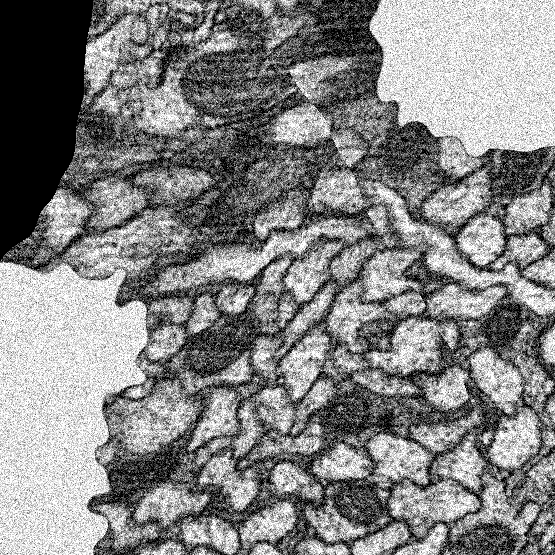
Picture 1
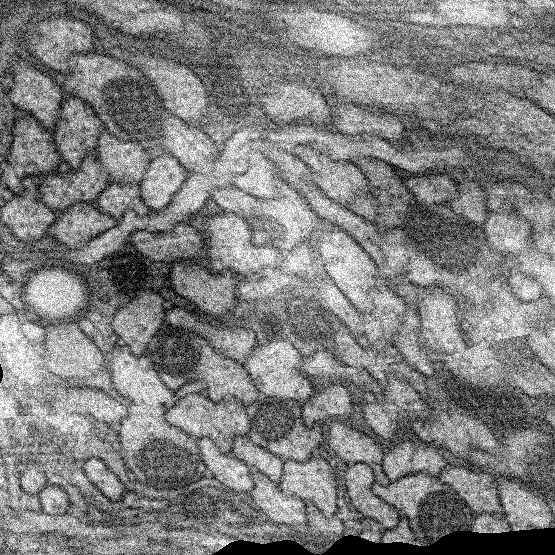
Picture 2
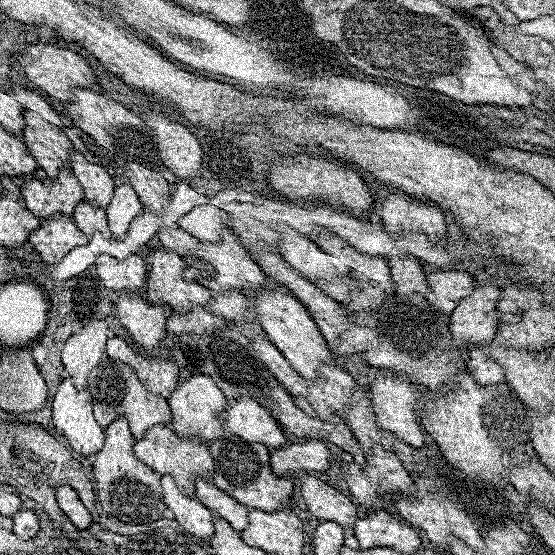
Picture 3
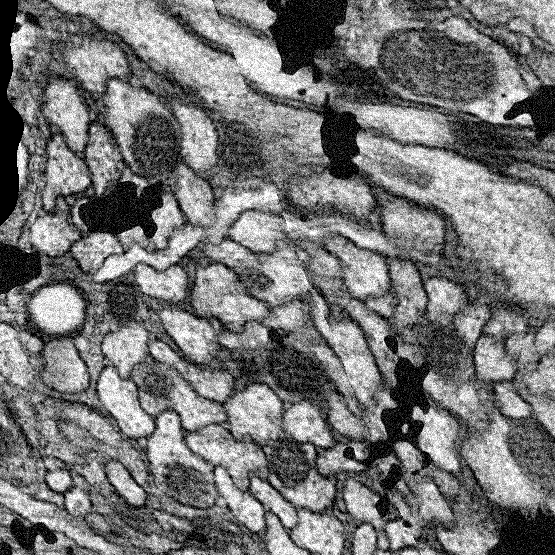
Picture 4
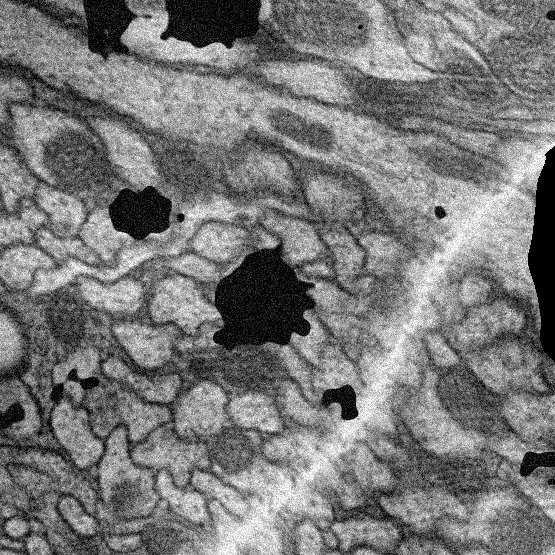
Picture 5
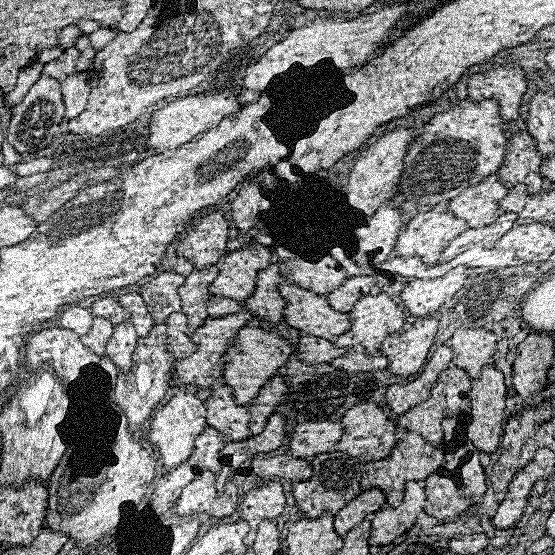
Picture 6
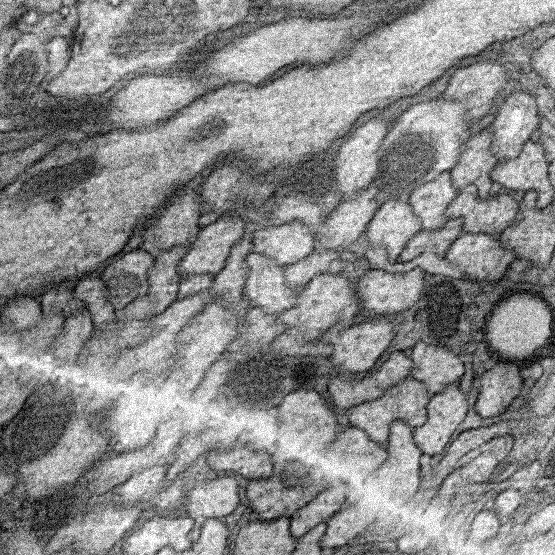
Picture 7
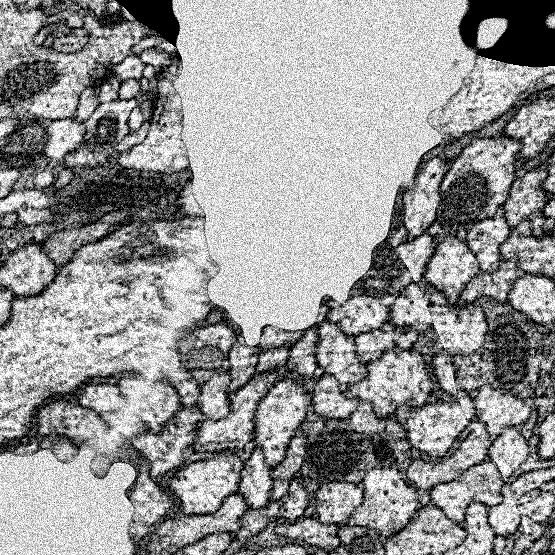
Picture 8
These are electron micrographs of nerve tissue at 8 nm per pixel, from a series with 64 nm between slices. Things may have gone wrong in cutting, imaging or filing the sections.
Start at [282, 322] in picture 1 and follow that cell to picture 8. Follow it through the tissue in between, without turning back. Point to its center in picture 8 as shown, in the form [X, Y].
[271, 360]

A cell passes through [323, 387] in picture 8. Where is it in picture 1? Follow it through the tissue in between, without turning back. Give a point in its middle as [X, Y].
[349, 363]

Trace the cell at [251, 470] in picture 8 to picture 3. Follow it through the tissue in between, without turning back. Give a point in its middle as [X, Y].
[336, 391]

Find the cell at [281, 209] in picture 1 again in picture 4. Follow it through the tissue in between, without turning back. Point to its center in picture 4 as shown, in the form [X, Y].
[403, 226]

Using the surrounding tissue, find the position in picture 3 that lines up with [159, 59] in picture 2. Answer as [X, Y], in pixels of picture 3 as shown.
[159, 114]

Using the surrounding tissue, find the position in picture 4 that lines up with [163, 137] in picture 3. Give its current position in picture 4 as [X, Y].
[180, 122]

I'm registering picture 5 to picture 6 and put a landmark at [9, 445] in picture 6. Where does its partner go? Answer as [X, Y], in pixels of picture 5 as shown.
[538, 374]

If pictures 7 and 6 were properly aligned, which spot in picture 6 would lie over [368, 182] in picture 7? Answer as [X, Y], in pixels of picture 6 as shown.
[384, 204]

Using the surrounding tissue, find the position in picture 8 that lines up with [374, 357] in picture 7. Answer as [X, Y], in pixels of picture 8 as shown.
[453, 436]

